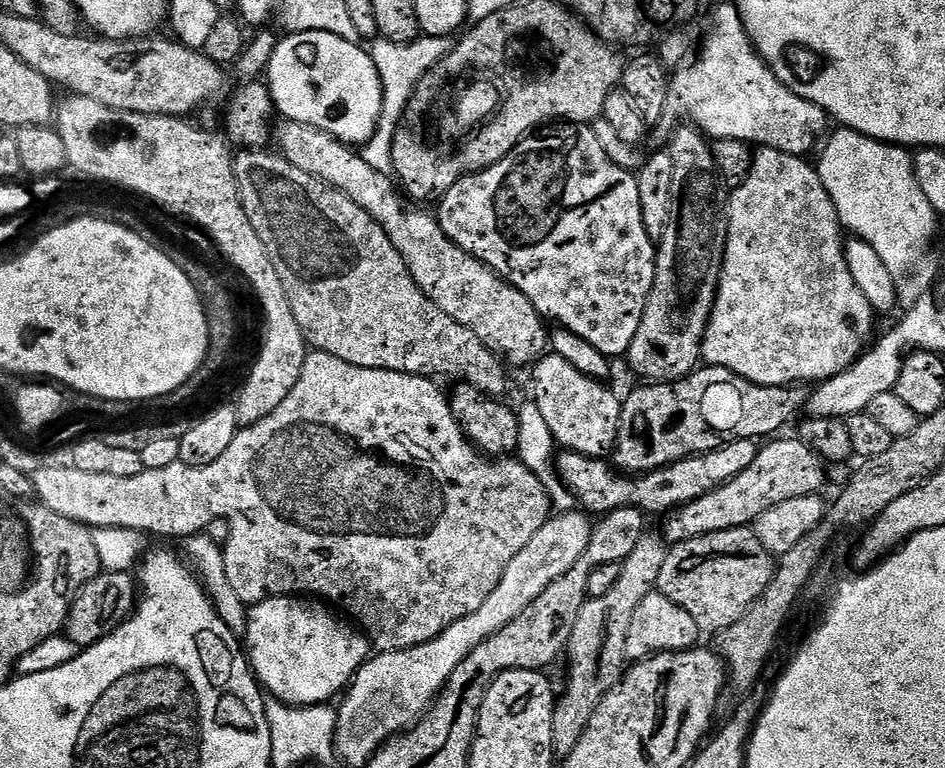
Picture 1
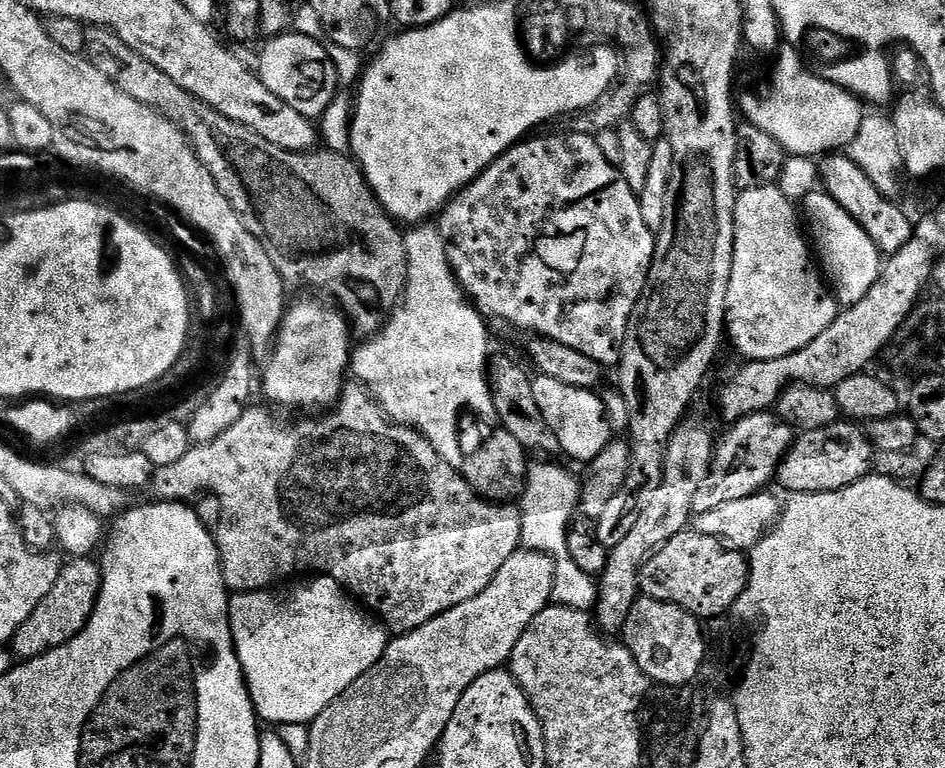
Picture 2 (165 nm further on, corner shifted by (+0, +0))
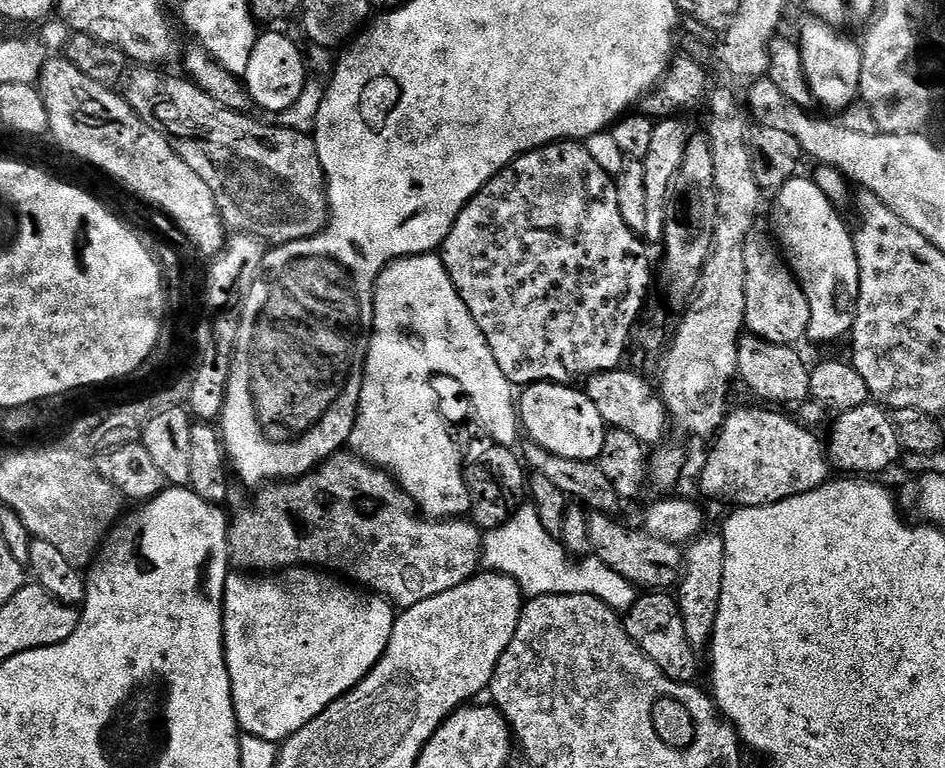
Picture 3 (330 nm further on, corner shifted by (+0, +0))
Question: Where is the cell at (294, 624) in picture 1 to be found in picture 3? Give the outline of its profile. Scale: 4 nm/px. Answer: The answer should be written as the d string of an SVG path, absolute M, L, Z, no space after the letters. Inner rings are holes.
M292 570L285 576L288 576L285 580L268 580L272 578L261 578L256 574L228 574L224 577L224 662L226 671L230 674L234 718L247 735L273 742L283 742L298 730L302 730L302 726L318 718L318 714L325 712L339 696L347 696L355 684L362 682L362 678L382 658L397 618L393 605L383 596L365 594L331 575L317 574L312 570Z

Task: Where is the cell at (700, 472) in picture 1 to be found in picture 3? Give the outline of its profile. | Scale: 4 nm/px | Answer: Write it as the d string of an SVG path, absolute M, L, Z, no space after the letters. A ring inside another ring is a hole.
M760 408L729 411L724 420L724 427L714 440L716 445L700 472L700 488L710 499L721 500L722 503L732 504L736 508L761 508L767 504L777 504L786 498L794 498L798 494L806 494L829 483L830 465L825 441L821 437L819 440L812 433L815 431L811 427L795 419L792 421L788 416L782 416L778 413L781 411Z

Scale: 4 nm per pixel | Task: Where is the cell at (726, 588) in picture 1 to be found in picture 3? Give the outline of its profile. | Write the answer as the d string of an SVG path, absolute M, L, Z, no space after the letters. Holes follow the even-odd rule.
M592 514L588 517L590 542L595 559L601 560L614 574L622 574L640 590L672 590L677 587L678 573L682 568L682 552L670 542L662 542L648 532L631 532L623 528L611 515Z

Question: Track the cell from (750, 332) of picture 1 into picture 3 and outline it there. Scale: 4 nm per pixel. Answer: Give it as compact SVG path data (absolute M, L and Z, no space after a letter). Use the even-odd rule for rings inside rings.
M753 234L746 242L744 251L746 254L746 318L744 322L751 335L762 338L768 344L796 346L799 345L800 339L803 341L808 335L810 302L806 302L806 294L783 255L774 247L773 241L767 235L765 236Z

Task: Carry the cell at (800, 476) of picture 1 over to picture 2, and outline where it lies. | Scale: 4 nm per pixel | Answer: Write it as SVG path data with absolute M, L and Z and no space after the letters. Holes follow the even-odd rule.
M837 422L809 432L800 432L780 464L778 484L788 494L801 492L833 492L864 479L873 471L874 449L856 422Z

